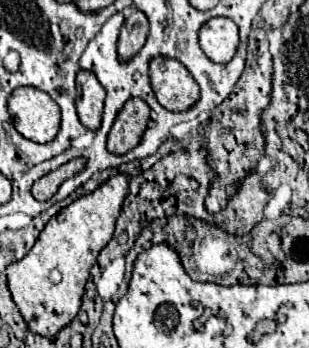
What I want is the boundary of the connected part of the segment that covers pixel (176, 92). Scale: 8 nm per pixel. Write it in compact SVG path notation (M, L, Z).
M152 59L148 77L158 103L170 111L184 111L200 99L198 83L178 59Z

